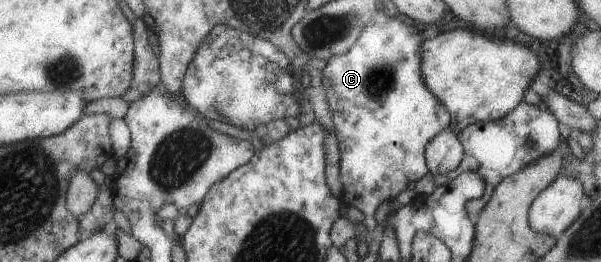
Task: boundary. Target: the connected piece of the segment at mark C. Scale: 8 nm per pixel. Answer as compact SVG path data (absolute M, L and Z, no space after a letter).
M390 18L390 22L386 25L379 25L374 22L365 24L361 29L360 36L356 42L345 52L340 53L337 49L331 56L325 57L325 65L321 69L321 84L325 92L326 102L330 111L330 116L333 124L333 133L337 138L337 145L339 148L339 175L340 182L343 186L342 198L340 201L346 207L354 206L356 210L360 210L364 214L362 224L371 232L376 226L377 222L374 220L374 212L376 207L380 206L384 200L392 200L402 190L406 190L410 183L415 183L420 180L424 174L428 172L425 163L425 146L428 141L436 136L441 130L448 128L451 116L440 101L424 86L420 68L420 52L421 44L418 32L412 26L402 24L398 18Z

